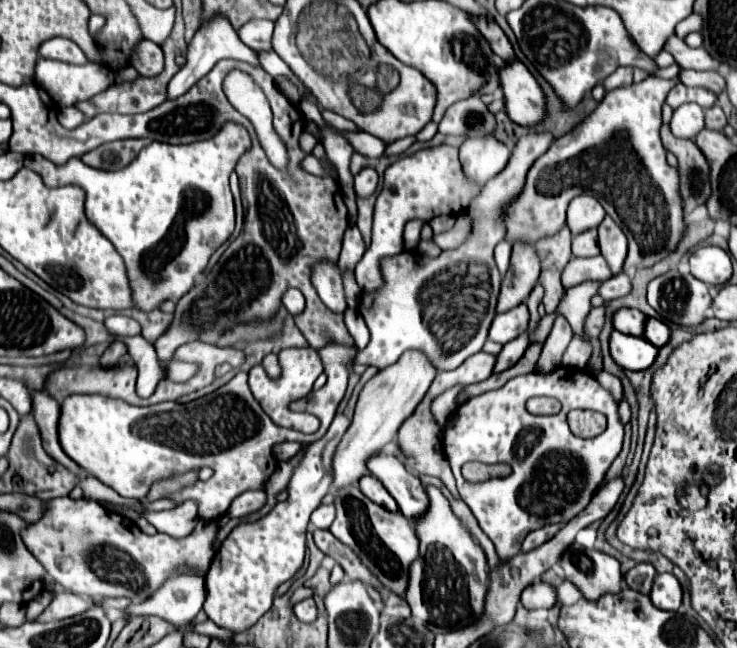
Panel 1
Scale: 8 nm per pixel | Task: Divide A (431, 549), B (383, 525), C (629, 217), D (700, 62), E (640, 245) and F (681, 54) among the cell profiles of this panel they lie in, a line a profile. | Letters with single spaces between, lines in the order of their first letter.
A
B
C E
D F

